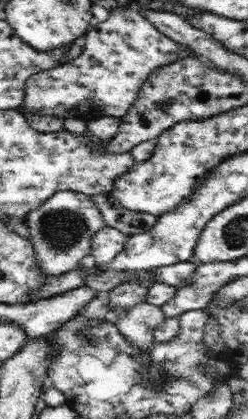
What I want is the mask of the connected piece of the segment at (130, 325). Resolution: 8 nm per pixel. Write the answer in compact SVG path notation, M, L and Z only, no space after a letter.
M145 301L125 310L124 314L119 314L114 324L131 346L149 350L155 343L154 331L165 318L161 306Z

